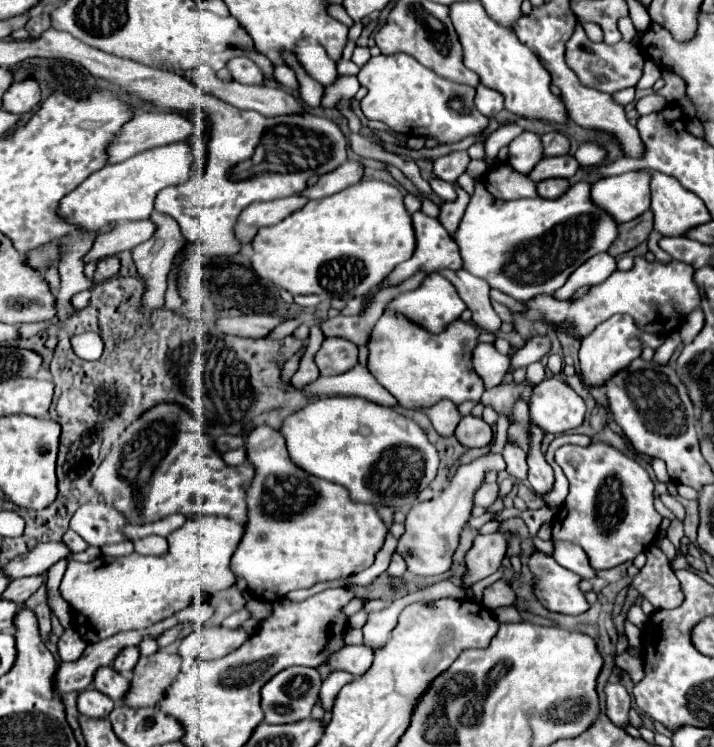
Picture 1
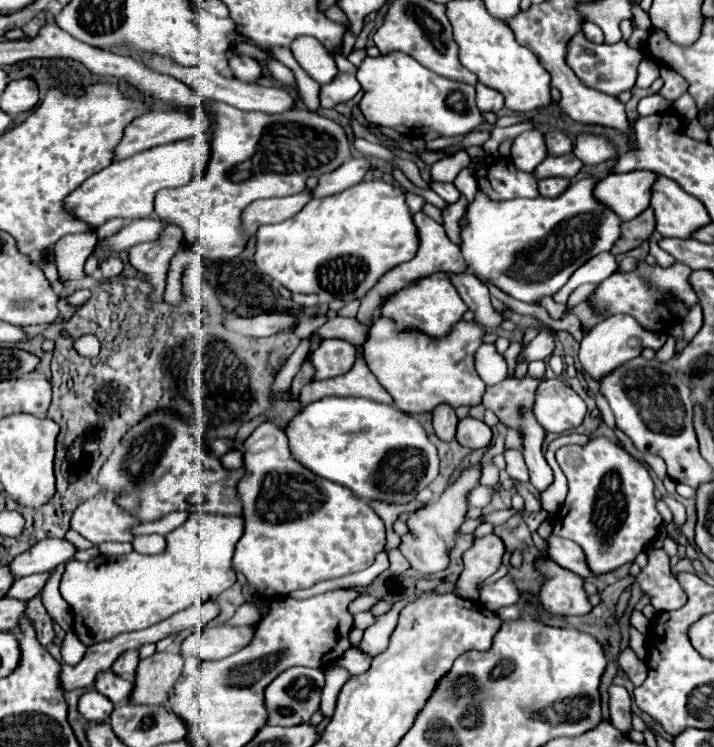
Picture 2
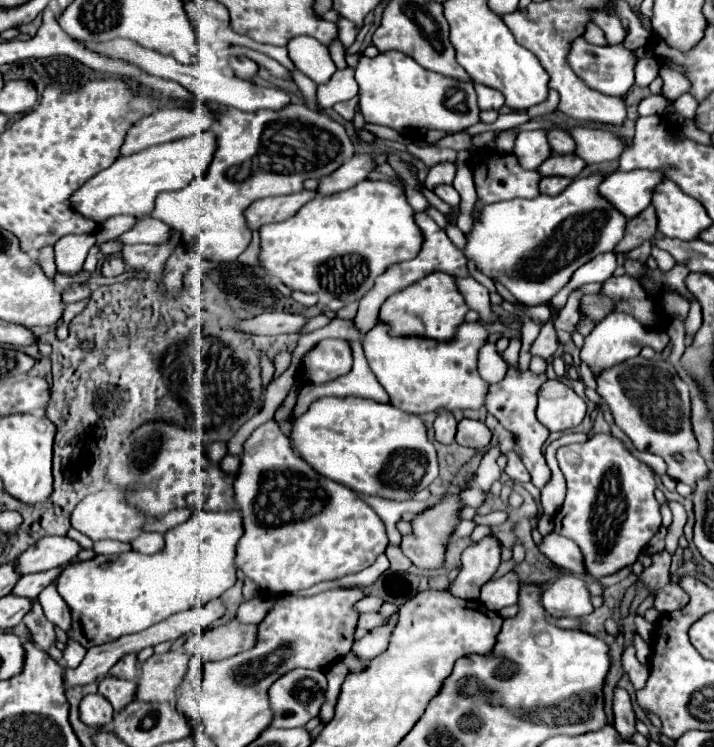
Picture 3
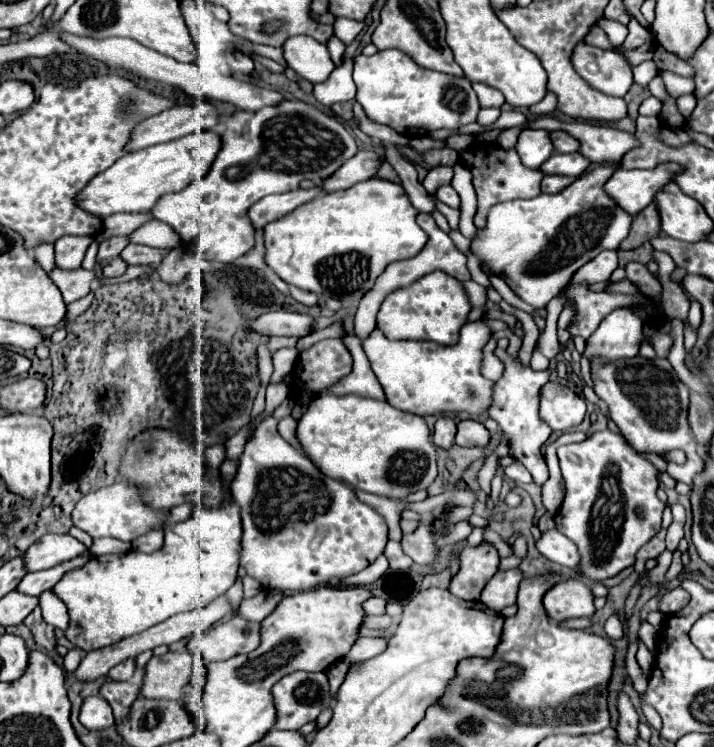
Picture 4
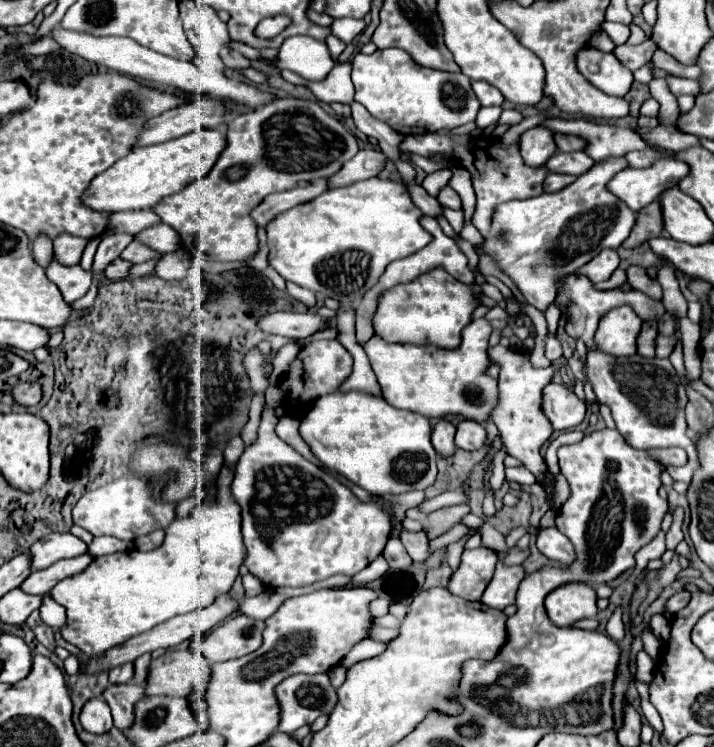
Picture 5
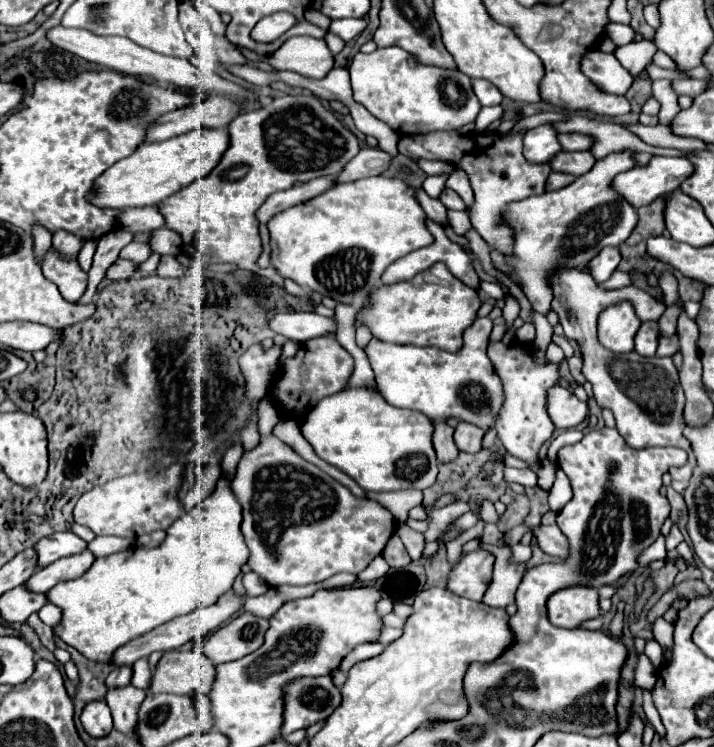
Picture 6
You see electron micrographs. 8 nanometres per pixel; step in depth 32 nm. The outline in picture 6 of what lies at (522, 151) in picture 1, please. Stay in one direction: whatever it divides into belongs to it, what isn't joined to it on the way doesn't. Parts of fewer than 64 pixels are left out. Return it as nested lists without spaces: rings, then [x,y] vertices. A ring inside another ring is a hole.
[[[550,124],[538,126],[524,134],[524,158],[530,164],[544,164],[560,152],[556,130]]]

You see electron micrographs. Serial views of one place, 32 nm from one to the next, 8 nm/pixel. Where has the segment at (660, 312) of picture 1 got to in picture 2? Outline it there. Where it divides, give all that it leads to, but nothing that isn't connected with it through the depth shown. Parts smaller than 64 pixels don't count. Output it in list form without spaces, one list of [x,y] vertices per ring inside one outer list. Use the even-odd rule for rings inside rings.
[[[638,260],[636,270],[632,272],[614,272],[610,278],[606,278],[582,304],[572,308],[572,314],[578,316],[582,332],[590,332],[598,322],[606,320],[612,314],[630,314],[650,332],[664,332],[668,326],[674,324],[674,314],[670,310],[668,300],[678,300],[686,308],[692,308],[698,304],[698,294],[694,292],[690,284],[692,268],[686,264],[674,262],[668,268],[662,268],[660,264],[650,266],[646,260]],[[542,298],[540,302],[536,302],[538,306],[544,306],[546,310],[548,310],[548,314],[550,314],[550,318],[554,318],[554,320],[560,320],[566,312],[568,312],[568,306],[566,304],[558,304],[558,302],[554,302],[552,298]]]

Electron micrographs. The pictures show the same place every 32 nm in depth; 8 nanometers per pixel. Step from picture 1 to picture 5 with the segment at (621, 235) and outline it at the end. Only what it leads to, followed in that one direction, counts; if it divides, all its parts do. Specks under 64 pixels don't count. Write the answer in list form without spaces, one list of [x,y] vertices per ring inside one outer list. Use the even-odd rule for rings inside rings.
[[[654,200],[652,204],[644,206],[638,214],[636,214],[636,224],[630,232],[630,236],[624,240],[624,248],[636,248],[642,242],[660,236],[662,232],[662,214],[660,214],[660,204],[658,200]]]

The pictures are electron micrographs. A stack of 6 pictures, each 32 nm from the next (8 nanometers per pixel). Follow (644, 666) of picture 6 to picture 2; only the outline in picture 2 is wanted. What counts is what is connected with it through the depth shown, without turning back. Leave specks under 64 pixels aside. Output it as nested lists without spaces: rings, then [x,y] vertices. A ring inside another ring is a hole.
[[[630,626],[630,648],[636,652],[636,656],[640,660],[644,660],[644,656],[646,656],[646,652],[644,652],[644,636],[634,626]]]

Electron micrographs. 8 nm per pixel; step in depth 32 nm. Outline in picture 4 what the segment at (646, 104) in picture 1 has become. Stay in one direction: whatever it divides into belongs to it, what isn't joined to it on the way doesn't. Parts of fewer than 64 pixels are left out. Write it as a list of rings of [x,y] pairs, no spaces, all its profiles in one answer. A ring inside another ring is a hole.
[[[650,96],[650,98],[646,98],[646,100],[640,104],[640,114],[642,114],[642,116],[658,116],[658,114],[662,112],[662,106],[664,106],[662,100]]]

